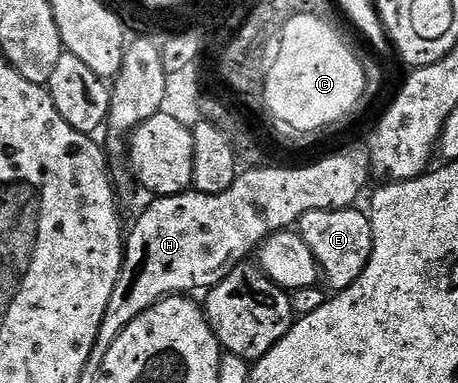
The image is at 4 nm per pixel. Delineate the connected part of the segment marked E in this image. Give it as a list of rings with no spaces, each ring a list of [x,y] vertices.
[[[359,208],[346,210],[313,210],[304,209],[299,218],[297,232],[309,244],[315,259],[319,262],[322,277],[327,278],[326,285],[332,291],[338,292],[349,288],[359,279],[361,272],[371,259],[373,236],[371,235],[371,220]]]

